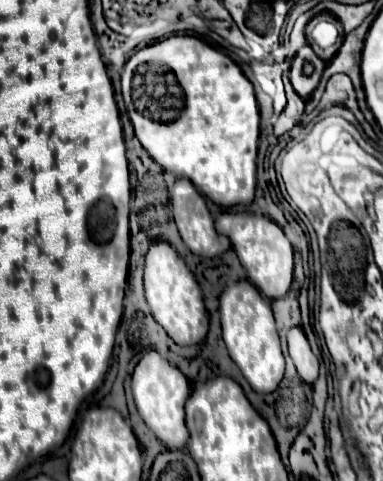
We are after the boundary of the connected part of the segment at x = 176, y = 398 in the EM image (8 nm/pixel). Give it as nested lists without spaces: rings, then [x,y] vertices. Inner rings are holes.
[[[154,350],[146,352],[142,356],[142,360],[138,362],[138,366],[134,368],[132,392],[134,392],[138,412],[144,418],[146,426],[158,436],[158,440],[174,450],[184,450],[188,444],[188,438],[190,438],[190,432],[186,428],[186,414],[184,414],[186,400],[192,392],[190,388],[192,386],[190,386],[188,378]]]

